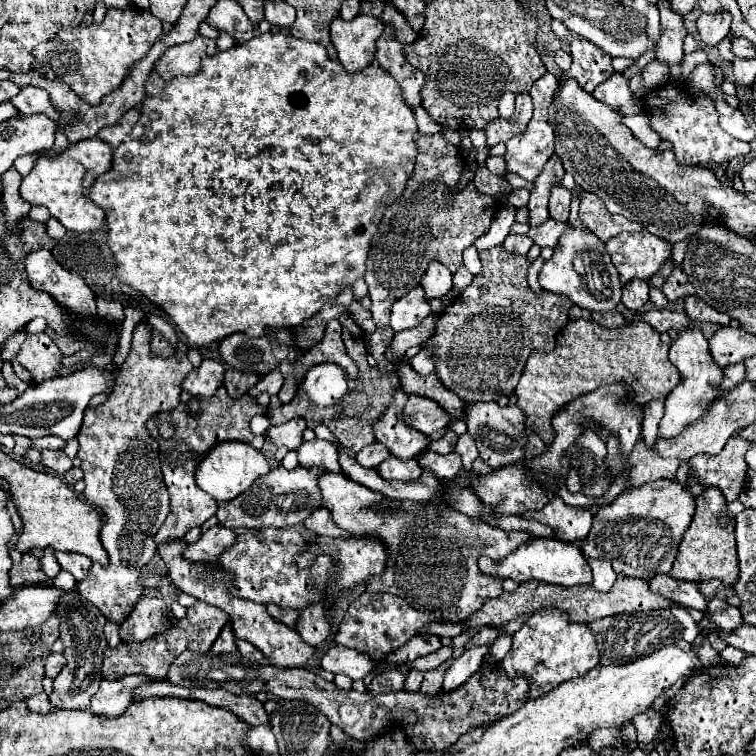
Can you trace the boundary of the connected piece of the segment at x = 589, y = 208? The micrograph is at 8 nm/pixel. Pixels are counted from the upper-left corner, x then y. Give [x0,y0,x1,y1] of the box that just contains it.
[579,192,643,242]

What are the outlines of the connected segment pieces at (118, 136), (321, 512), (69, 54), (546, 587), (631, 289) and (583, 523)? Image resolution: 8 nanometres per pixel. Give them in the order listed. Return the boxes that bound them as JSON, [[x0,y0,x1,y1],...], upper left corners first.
[[97,108,139,148],[305,508,349,538],[33,6,163,106],[467,576,673,636],[621,280,649,312],[523,496,591,542]]

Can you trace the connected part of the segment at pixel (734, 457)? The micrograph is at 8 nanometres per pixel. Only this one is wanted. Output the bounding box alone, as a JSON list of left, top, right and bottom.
[689,432,751,502]

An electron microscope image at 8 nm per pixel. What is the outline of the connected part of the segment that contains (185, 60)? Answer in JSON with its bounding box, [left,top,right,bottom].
[145,36,215,94]

